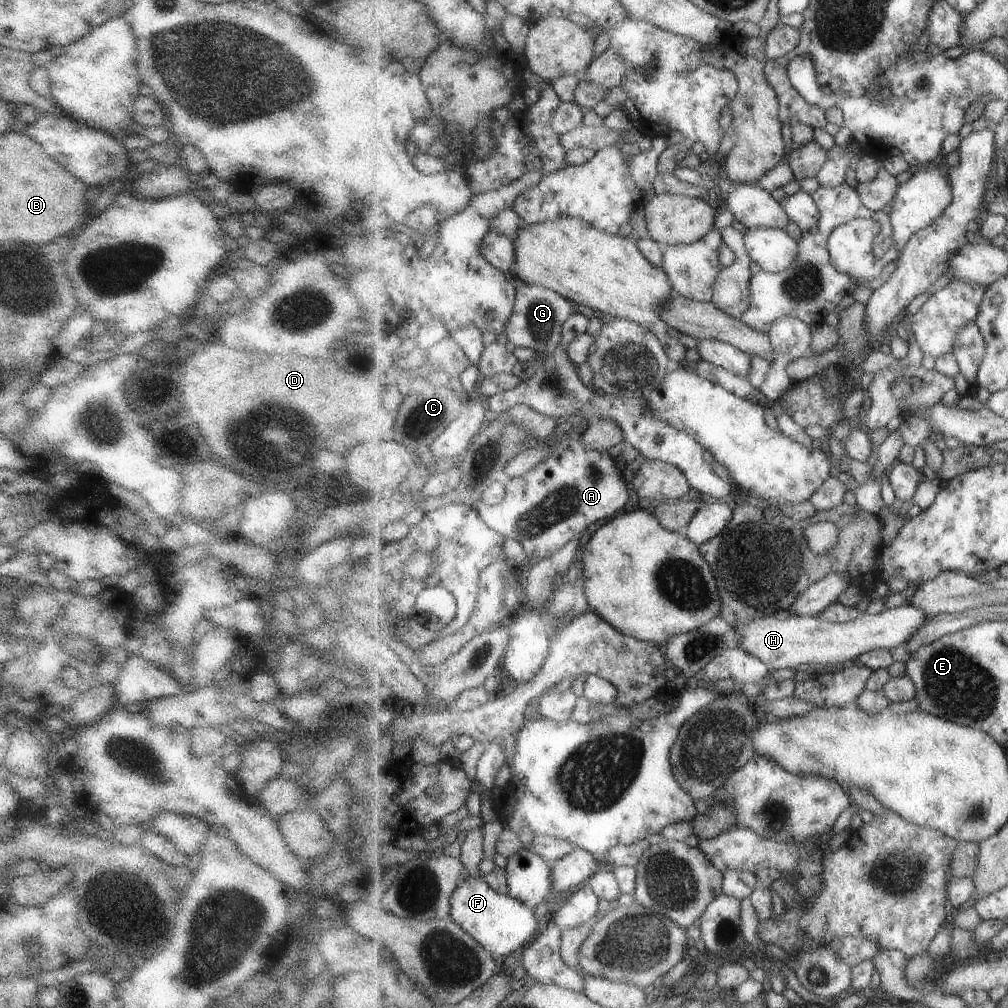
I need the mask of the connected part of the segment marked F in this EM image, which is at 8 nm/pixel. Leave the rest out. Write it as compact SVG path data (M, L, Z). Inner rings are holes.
M465 875L451 897L451 904L450 917L498 959L521 946L527 947L539 928L539 919L529 905L508 893L497 892L483 876Z

